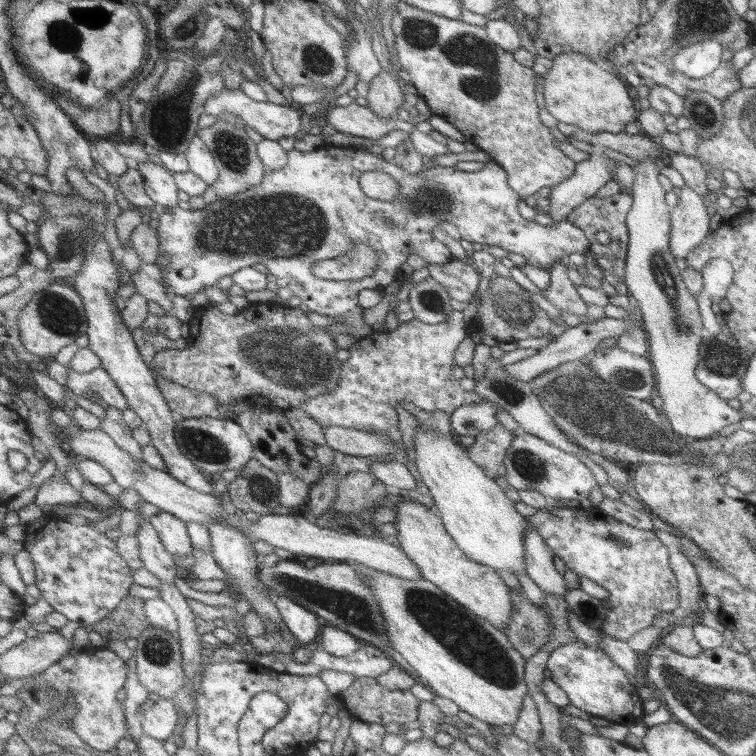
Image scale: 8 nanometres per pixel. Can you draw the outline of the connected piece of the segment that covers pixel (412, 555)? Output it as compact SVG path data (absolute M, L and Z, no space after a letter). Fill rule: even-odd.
M409 498L403 499L397 506L398 509L395 510L398 514L394 522L397 544L416 565L421 578L434 584L475 616L504 632L512 615L512 596L511 589L506 586L503 579L494 570L468 559L452 541L441 519L428 507Z

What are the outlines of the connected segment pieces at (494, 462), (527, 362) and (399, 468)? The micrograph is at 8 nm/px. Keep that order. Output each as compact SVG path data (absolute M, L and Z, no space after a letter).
M499 422L493 429L474 437L474 443L465 449L473 460L492 480L507 478L504 459L518 431L509 431Z
M606 316L591 323L580 323L577 326L574 326L574 328L569 327L564 333L562 333L562 335L553 338L546 347L542 347L533 356L524 358L513 364L507 364L505 366L505 371L512 378L530 384L536 378L539 378L542 373L556 368L559 364L579 360L589 360L604 339L620 337L622 333L626 333L628 329L630 329L630 324L626 324L624 319L616 320Z
M376 459L369 460L371 466L371 473L382 484L385 484L393 491L414 490L420 481L416 480L414 476L408 471L404 463L391 460L388 463L380 463Z

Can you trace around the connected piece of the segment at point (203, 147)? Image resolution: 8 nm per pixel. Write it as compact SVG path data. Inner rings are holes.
M196 138L185 152L190 163L190 171L200 176L210 186L215 186L220 178L219 166L215 154L209 149L208 144L202 138Z

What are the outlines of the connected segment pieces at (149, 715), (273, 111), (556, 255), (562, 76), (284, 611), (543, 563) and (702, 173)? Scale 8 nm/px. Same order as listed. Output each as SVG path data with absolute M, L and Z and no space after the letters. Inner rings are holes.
M161 697L155 705L142 712L142 726L148 736L161 741L171 740L182 717L173 700Z
M226 90L210 98L206 104L206 114L214 116L220 121L222 114L231 114L242 118L244 123L256 130L264 139L282 140L282 138L296 137L302 131L301 109L295 105L278 106L270 102L256 102L242 90Z
M323 145L321 148L316 148L311 152L301 152L296 149L292 149L289 152L289 163L286 165L286 168L282 168L277 171L268 171L265 176L264 183L260 184L260 186L250 190L243 191L240 195L236 195L232 198L226 199L226 201L218 200L214 205L210 205L210 207L205 208L204 210L194 210L194 209L184 209L180 206L178 207L167 207L166 211L160 215L160 227L159 227L159 237L161 238L163 244L163 256L169 255L170 264L167 266L167 269L162 271L162 277L164 287L168 286L168 295L169 296L188 296L188 294L196 294L199 293L205 286L212 286L213 284L217 284L218 280L222 280L222 278L226 278L226 276L233 276L237 272L240 272L243 268L252 266L253 264L258 264L259 262L264 264L269 268L270 274L272 273L274 276L277 276L277 284L279 287L286 287L291 289L294 292L294 296L297 296L300 300L302 300L302 304L298 306L298 308L304 312L304 314L308 315L308 319L314 324L314 326L318 326L319 328L325 328L326 326L331 326L333 324L341 324L347 326L350 329L350 333L348 336L359 338L368 336L368 334L374 332L370 326L366 325L362 319L362 310L363 306L360 306L358 302L358 293L361 290L366 289L381 289L384 290L386 286L392 284L394 280L398 279L398 276L401 275L400 266L406 262L406 258L410 256L410 254L416 254L416 256L420 256L420 258L424 259L424 262L428 265L436 264L446 264L448 261L453 259L451 255L450 249L438 239L433 237L433 230L437 227L441 227L441 223L446 220L446 222L450 222L452 226L456 226L458 232L460 233L460 238L462 240L468 240L468 242L478 242L478 244L490 244L490 246L500 246L500 248L504 248L506 252L514 252L514 254L520 254L520 256L524 256L526 258L527 264L531 264L536 268L548 268L553 263L557 264L559 260L564 256L568 256L573 252L579 252L585 254L589 252L589 240L586 236L586 233L577 226L574 226L572 223L565 221L564 223L554 224L554 225L539 225L535 221L530 221L522 217L518 212L518 203L521 201L519 195L508 186L508 175L506 171L500 166L496 164L494 160L490 160L485 163L484 167L475 172L466 172L461 170L456 170L455 167L440 167L429 164L426 169L422 169L420 174L408 174L405 170L398 168L398 165L395 162L387 161L380 155L375 155L368 151L367 148L343 148L343 147L332 147ZM369 170L379 170L380 172L384 172L384 174L390 175L397 183L398 183L398 194L396 194L396 198L394 200L380 201L372 198L368 198L361 187L359 186L359 178L363 174L363 172L368 172ZM355 244L365 244L369 246L376 255L376 268L374 272L370 276L365 276L360 280L351 280L351 281L328 281L322 280L320 278L316 278L310 271L310 265L313 262L328 260L330 258L336 258L338 256L344 256Z
M576 52L560 54L552 60L550 70L544 74L545 109L558 123L575 126L585 133L620 133L628 123L636 120L634 92L614 72L598 68Z
M275 595L278 610L280 610L286 624L298 638L300 645L307 645L320 636L322 621L314 612L306 610L297 601L288 596Z
M526 520L524 533L524 568L526 575L538 585L544 595L563 597L569 592L562 574L558 574L553 559L553 553L546 542L530 527Z
M682 152L670 155L670 165L674 170L678 170L684 178L685 186L690 190L698 192L701 196L709 194L707 188L707 178L709 174L705 171L703 164L694 156L688 156Z

